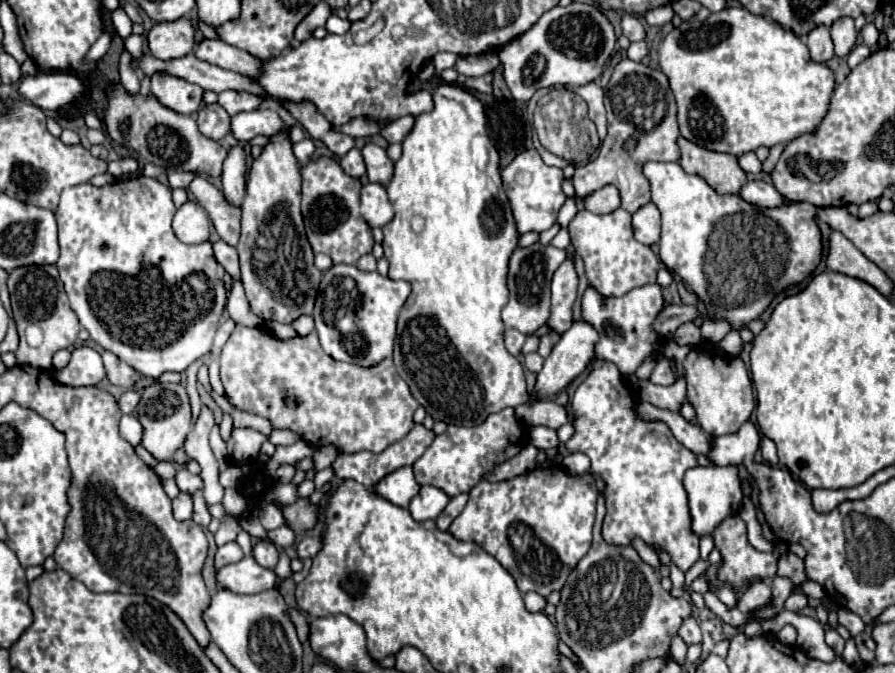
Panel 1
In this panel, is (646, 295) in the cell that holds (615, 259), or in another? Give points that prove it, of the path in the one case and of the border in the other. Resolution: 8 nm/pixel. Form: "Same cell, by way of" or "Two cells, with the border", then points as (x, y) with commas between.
Two cells, with the border (589, 287), (594, 288), (594, 291), (597, 291), (598, 295), (601, 296), (621, 297), (633, 290), (633, 288), (656, 283)

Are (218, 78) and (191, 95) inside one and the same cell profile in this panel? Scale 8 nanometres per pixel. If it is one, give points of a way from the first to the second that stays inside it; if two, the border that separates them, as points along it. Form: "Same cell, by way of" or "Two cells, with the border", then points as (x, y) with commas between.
Two cells, with the border (150, 77), (155, 72), (168, 72), (173, 76), (184, 78), (185, 80), (187, 80), (187, 82), (198, 84), (198, 87), (203, 88), (204, 91)

